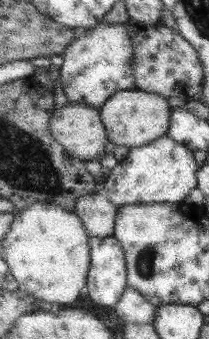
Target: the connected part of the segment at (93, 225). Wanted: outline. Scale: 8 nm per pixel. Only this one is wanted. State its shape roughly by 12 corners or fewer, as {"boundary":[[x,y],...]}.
{"boundary":[[105,194],[84,195],[75,212],[91,237],[115,235],[119,207]]}

